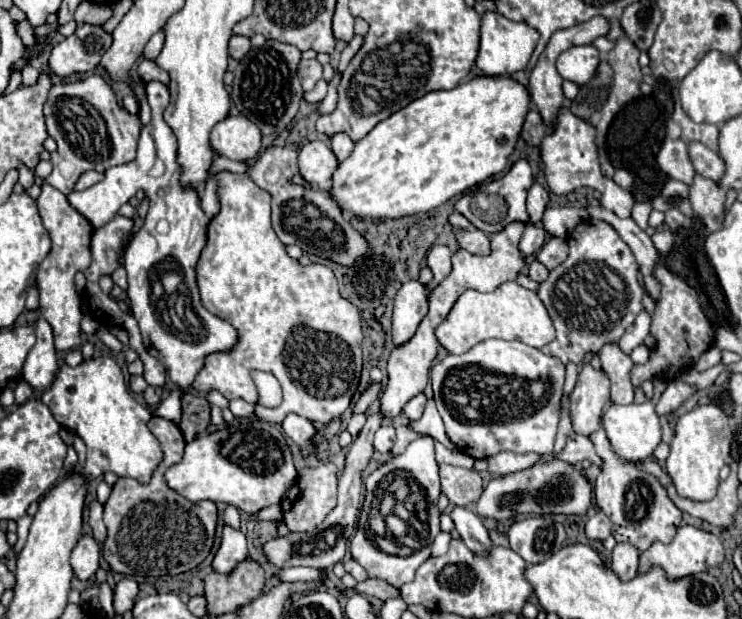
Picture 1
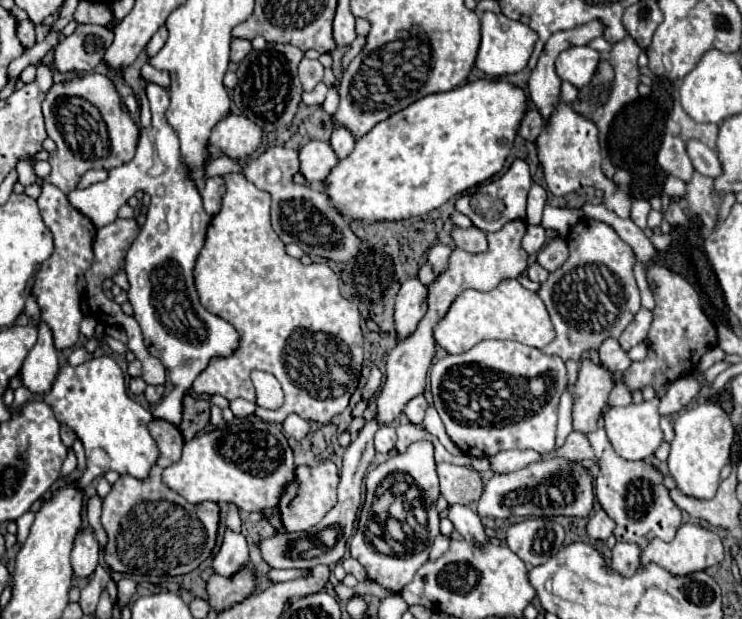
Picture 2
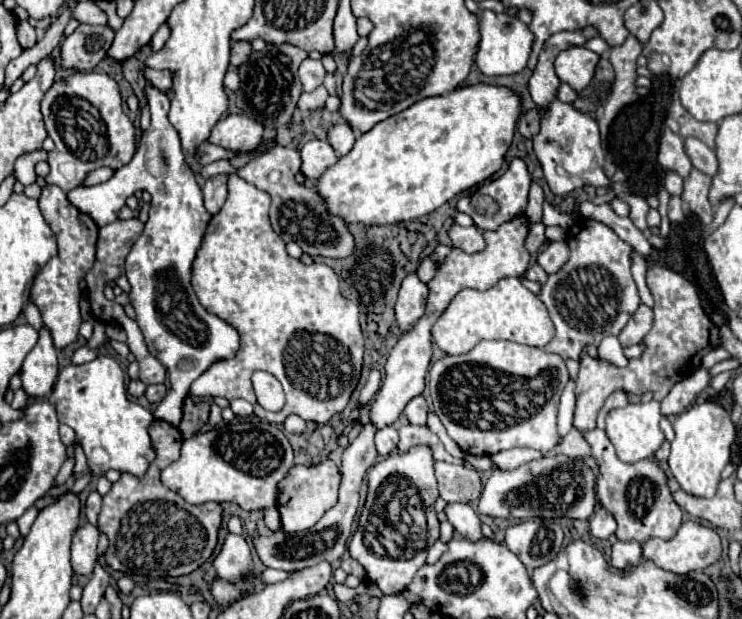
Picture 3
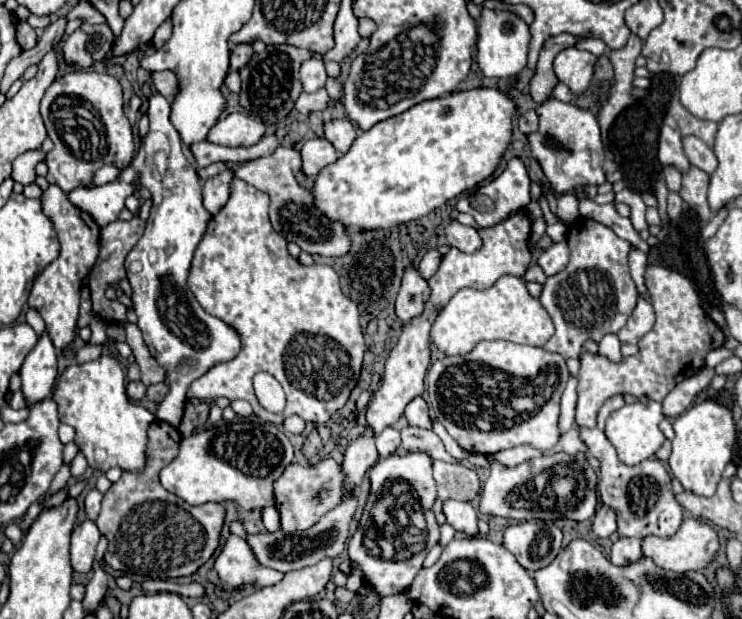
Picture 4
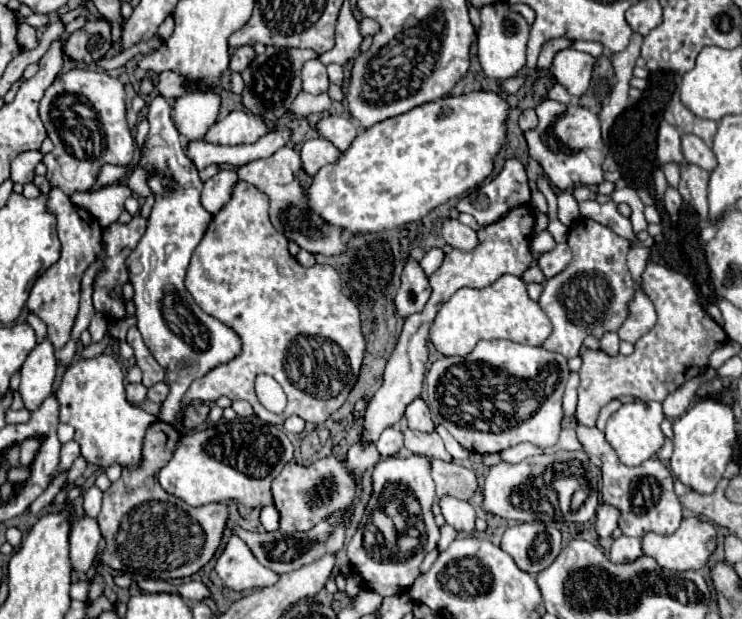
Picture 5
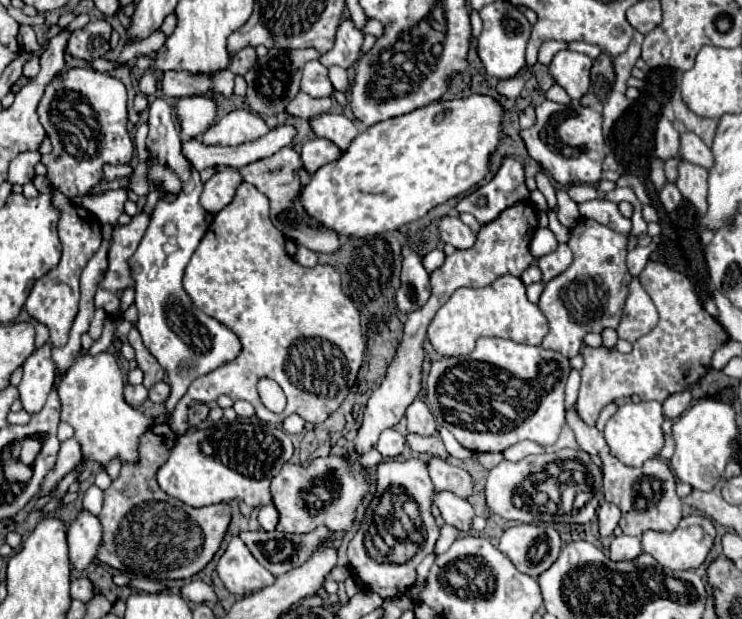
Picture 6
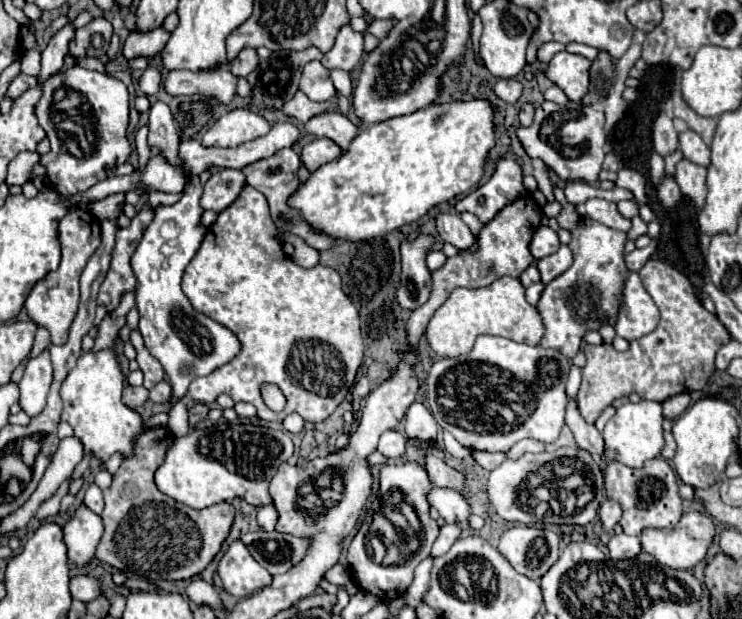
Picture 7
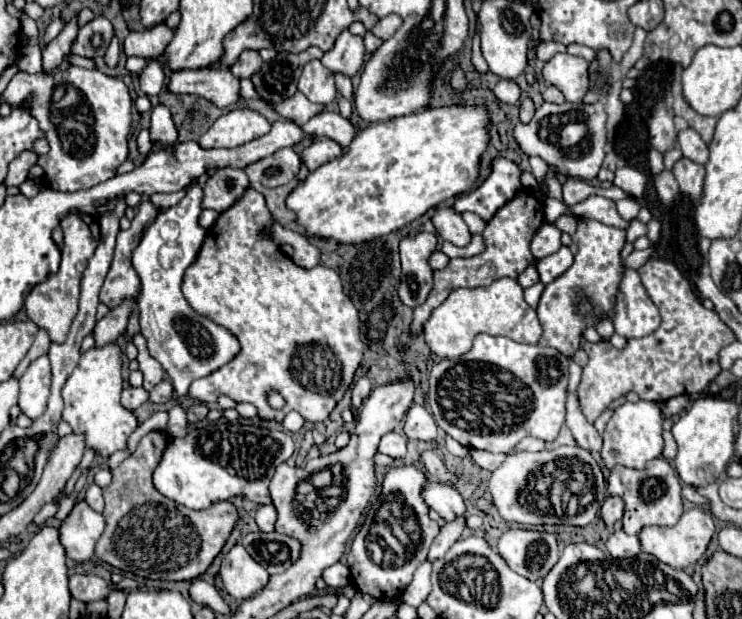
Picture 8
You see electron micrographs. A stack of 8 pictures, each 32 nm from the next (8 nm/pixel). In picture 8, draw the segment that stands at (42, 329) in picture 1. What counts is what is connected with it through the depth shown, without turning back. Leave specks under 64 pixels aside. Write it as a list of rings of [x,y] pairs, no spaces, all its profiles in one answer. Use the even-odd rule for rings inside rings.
[[[48,354],[32,360],[28,370],[20,378],[18,406],[32,420],[38,418],[46,408],[46,400],[50,392],[50,378],[52,378],[52,370],[50,370]]]

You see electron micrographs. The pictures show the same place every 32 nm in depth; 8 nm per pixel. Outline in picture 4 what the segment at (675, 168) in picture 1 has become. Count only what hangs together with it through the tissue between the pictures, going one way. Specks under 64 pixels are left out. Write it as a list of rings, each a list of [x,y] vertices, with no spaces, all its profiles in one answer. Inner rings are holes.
[[[666,124],[662,126],[660,138],[658,138],[658,162],[662,166],[678,168],[680,174],[690,170],[690,162],[684,154],[684,148],[682,148],[682,136]]]

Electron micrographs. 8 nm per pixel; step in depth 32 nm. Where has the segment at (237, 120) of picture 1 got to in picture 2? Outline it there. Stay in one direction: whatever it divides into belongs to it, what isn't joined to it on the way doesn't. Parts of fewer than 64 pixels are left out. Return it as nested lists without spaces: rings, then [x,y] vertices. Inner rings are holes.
[[[226,116],[220,120],[212,134],[210,134],[210,144],[222,150],[232,160],[242,160],[252,156],[262,142],[262,130],[248,120],[246,116]]]

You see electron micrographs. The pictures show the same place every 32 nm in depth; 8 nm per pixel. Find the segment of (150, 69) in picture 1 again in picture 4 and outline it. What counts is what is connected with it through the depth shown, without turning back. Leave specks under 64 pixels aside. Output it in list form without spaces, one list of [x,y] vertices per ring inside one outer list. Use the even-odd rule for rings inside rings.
[[[170,70],[164,72],[150,72],[150,80],[158,92],[162,92],[166,98],[172,98],[176,92],[176,76]]]

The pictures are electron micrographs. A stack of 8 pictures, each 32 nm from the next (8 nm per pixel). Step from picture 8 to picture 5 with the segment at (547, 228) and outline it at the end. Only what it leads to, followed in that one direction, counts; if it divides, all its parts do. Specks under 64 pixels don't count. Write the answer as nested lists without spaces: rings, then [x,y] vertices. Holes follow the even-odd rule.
[[[546,230],[532,238],[532,252],[534,254],[544,254],[544,252],[548,252],[554,246],[556,246],[556,242],[554,242],[554,238]]]

